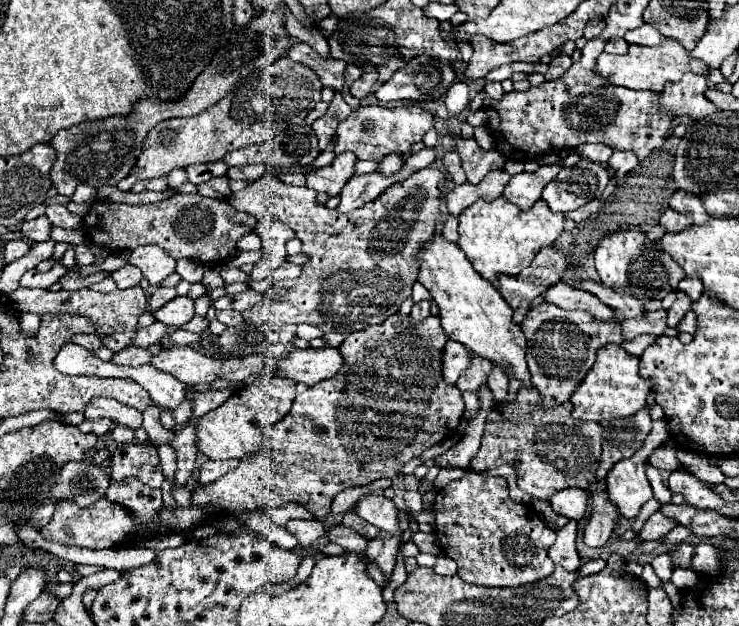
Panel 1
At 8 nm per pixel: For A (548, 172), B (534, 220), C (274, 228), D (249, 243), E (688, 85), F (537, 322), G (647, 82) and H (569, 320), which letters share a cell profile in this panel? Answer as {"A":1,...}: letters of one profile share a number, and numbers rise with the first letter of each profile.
{"A":1,"B":2,"C":3,"D":4,"E":5,"F":6,"G":7,"H":6}

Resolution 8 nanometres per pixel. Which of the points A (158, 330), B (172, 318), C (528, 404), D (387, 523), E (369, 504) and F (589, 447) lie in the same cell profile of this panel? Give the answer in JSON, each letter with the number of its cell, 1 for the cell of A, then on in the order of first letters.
{"A":1,"B":2,"C":3,"D":4,"E":4,"F":3}

